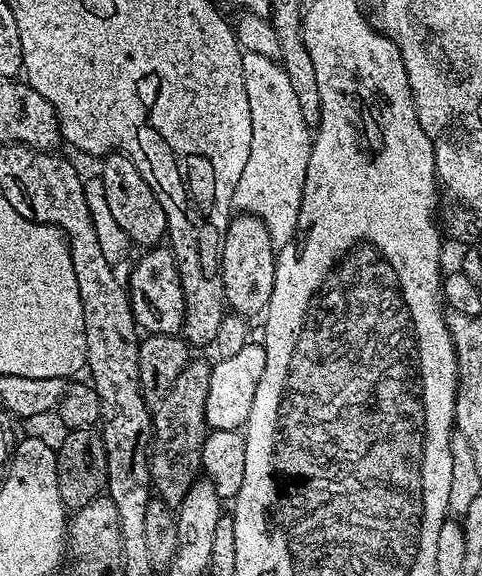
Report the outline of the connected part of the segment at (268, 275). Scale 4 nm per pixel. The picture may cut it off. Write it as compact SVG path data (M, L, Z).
M234 214L221 250L221 276L228 310L234 315L260 316L271 301L276 268L275 248L264 225L253 215Z

